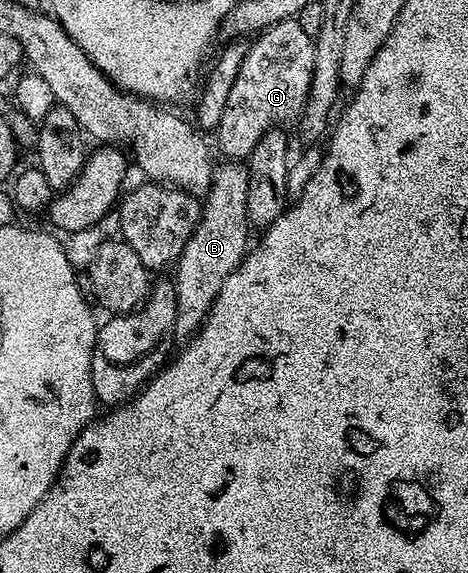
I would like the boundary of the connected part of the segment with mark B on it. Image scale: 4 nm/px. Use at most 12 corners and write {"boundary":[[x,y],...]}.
{"boundary":[[219,162],[172,271],[175,340],[198,334],[252,234],[245,162]]}

